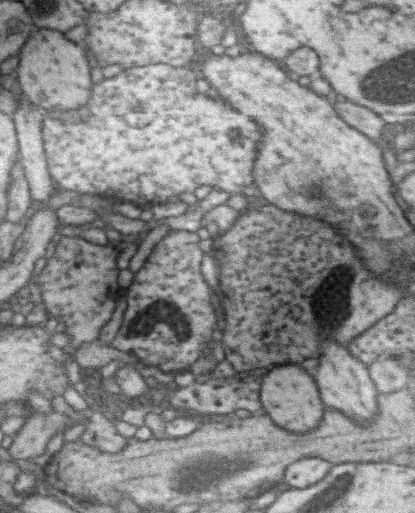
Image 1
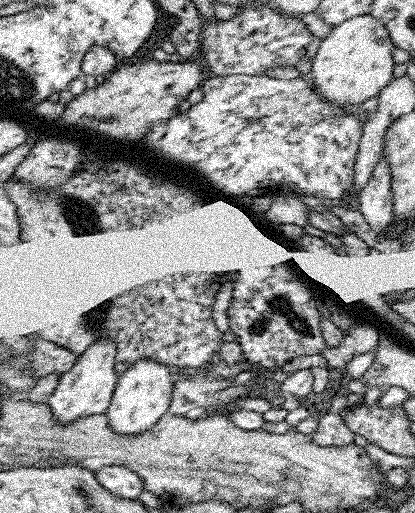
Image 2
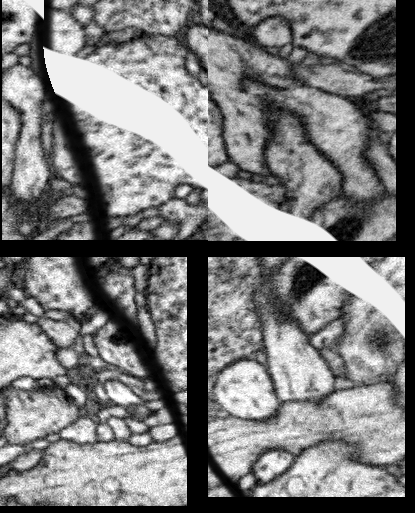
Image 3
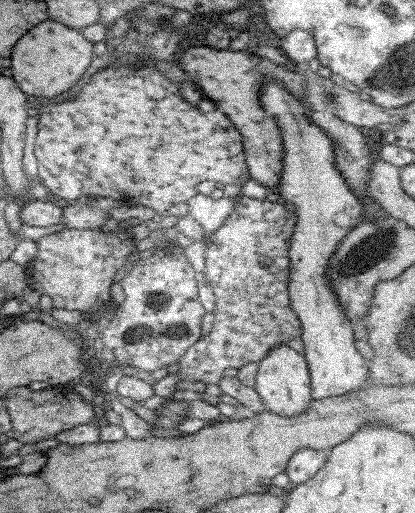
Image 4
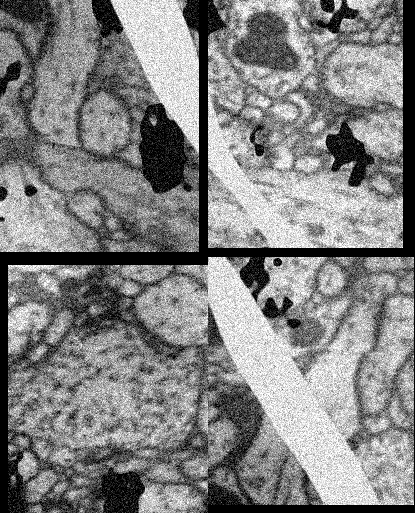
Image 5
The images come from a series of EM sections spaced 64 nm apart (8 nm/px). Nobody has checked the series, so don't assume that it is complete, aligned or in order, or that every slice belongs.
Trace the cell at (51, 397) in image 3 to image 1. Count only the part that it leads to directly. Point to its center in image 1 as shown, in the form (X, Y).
(39, 428)

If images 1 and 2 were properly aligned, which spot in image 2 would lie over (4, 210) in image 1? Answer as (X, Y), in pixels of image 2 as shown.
(389, 227)

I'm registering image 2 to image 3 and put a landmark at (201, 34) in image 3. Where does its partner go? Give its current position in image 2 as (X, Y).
(191, 69)

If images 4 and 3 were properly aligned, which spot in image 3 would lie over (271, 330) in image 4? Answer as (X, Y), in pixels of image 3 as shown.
(225, 342)

